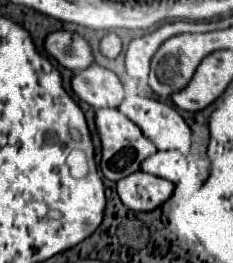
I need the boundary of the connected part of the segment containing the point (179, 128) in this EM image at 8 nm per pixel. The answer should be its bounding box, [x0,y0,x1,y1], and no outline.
[119,94,191,150]

